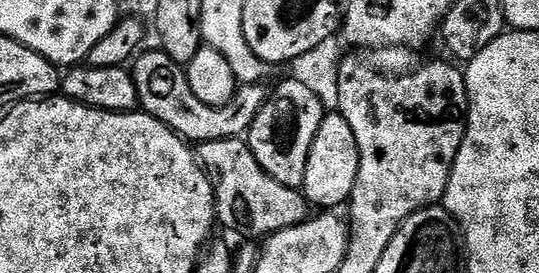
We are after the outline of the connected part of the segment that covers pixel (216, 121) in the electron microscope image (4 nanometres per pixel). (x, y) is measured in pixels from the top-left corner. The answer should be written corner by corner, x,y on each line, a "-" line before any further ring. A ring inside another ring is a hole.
160,48
147,50
138,53
131,62
135,88
139,92
139,106
144,113
167,124
167,128
174,130
179,137
190,144
241,138
248,135
253,118
267,97
264,85
241,86
237,95
227,100
227,104
222,106
203,104
203,100
199,100
199,96
191,92
186,67
175,64
175,60
171,60
171,56
167,56

